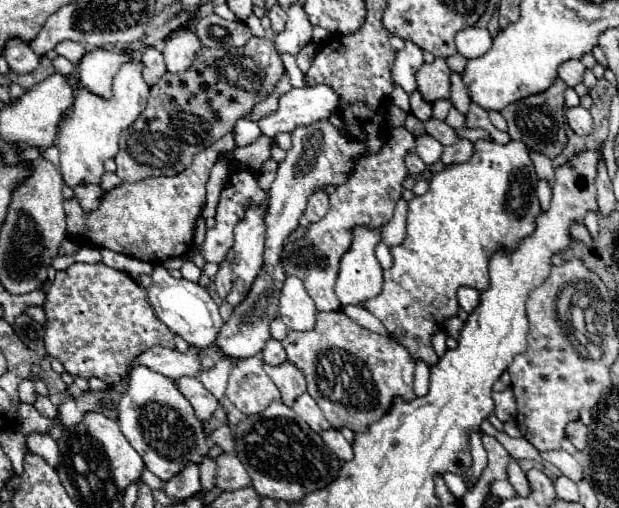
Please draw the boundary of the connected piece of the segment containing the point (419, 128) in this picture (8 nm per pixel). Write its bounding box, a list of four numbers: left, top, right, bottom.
[405,114,425,136]

